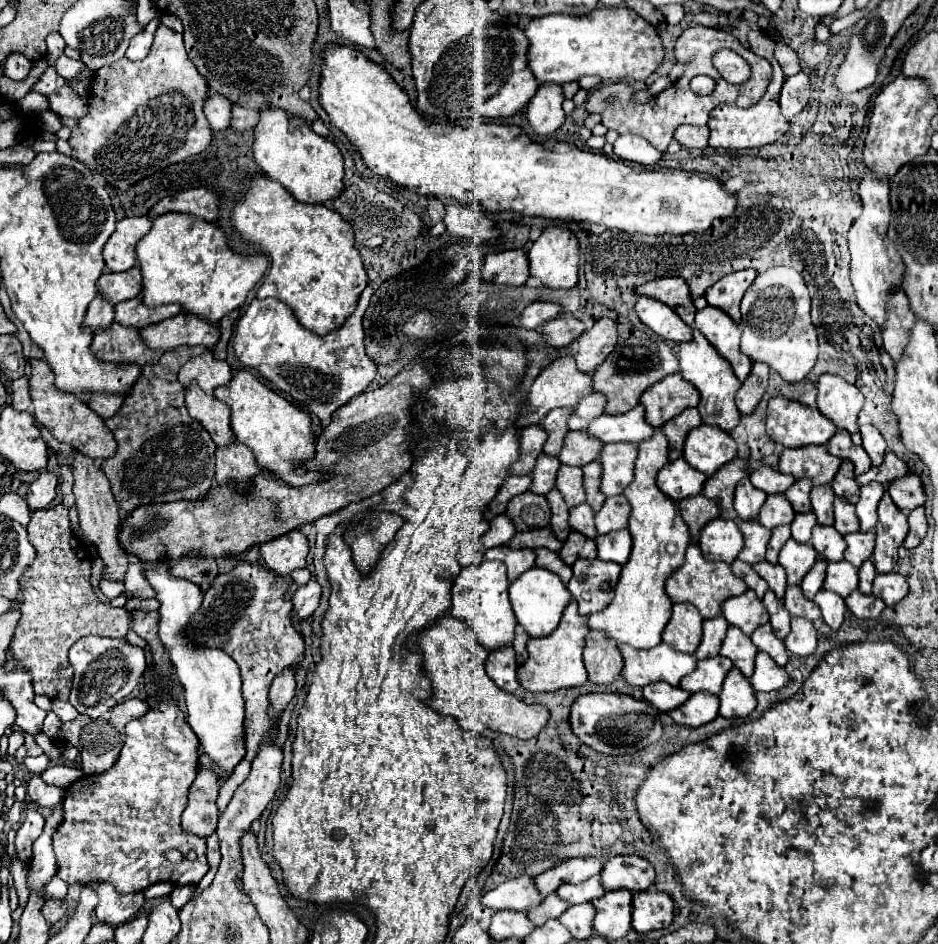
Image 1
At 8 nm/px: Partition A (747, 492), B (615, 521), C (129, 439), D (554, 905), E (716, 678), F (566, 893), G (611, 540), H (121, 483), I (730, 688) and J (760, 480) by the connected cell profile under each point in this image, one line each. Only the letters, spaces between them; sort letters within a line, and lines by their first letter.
A
B
C H
D
E
F
G
I
J

